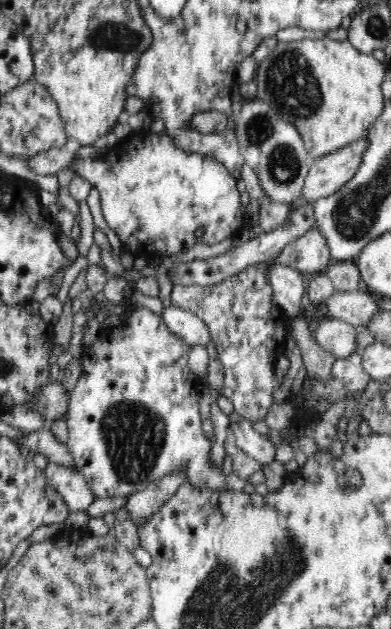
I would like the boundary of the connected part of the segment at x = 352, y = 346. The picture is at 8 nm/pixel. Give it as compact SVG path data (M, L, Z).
M322 317L312 331L319 346L337 358L344 358L354 351L360 351L356 344L360 328L352 324L333 317Z

